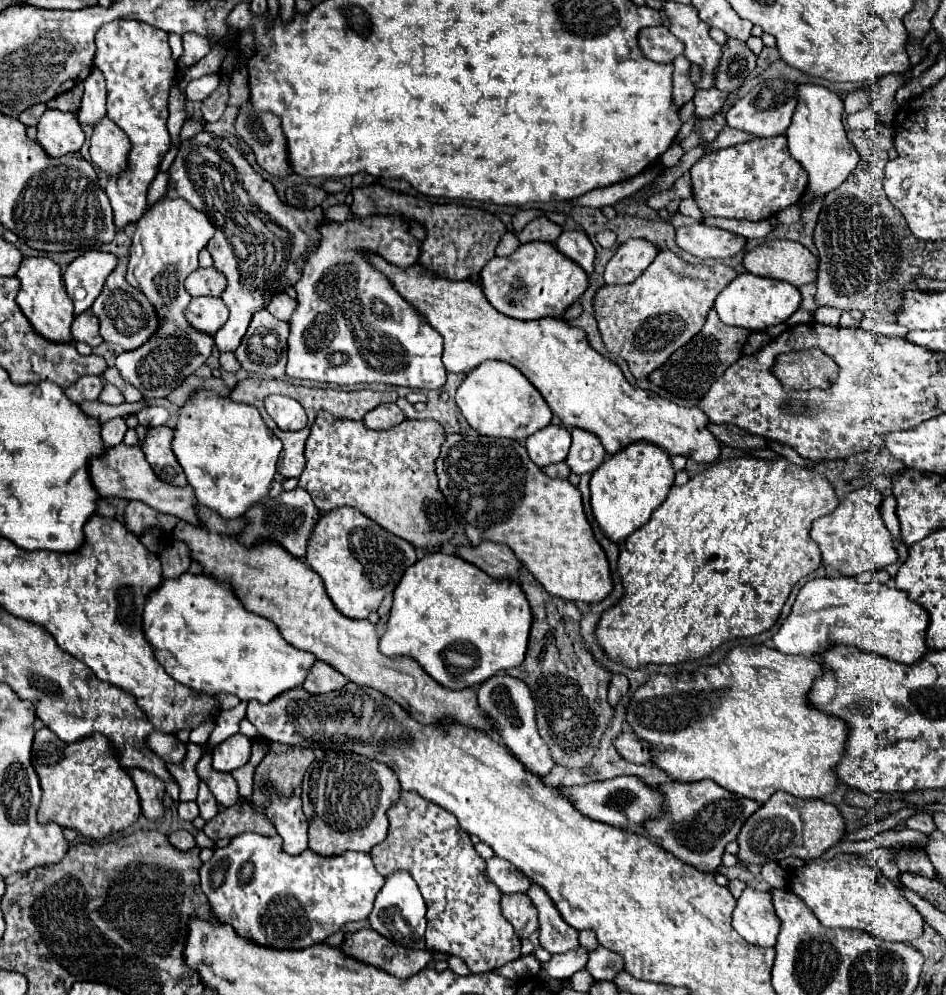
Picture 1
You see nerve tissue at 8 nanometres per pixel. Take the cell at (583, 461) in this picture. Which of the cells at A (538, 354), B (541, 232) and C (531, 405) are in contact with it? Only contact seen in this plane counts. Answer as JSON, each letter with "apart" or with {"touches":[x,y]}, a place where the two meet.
{"A":{"touches":[594,435]},"B":"apart","C":"apart"}

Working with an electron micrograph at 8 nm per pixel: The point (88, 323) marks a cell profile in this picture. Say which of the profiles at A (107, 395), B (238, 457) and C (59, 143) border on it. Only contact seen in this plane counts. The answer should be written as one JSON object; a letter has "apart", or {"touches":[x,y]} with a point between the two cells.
{"A":"apart","B":"apart","C":"apart"}

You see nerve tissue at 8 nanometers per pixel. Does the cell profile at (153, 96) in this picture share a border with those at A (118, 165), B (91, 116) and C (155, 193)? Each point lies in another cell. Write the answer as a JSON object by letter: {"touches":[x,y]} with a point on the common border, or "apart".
{"A":{"touches":[129,142]},"B":{"touches":[105,87]},"C":{"touches":[148,188]}}

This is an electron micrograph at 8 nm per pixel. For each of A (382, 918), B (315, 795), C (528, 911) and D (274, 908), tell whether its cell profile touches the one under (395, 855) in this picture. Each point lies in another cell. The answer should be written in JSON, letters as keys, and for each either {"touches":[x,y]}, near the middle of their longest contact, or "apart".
{"A":{"touches":[421,896]},"B":{"touches":[388,821]},"C":{"touches":[507,919]},"D":{"touches":[374,866]}}

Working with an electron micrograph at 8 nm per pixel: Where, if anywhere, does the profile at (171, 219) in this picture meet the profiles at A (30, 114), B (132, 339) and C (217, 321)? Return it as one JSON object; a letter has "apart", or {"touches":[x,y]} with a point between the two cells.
{"A":"apart","B":{"touches":[150,303]},"C":{"touches":[191,324]}}

